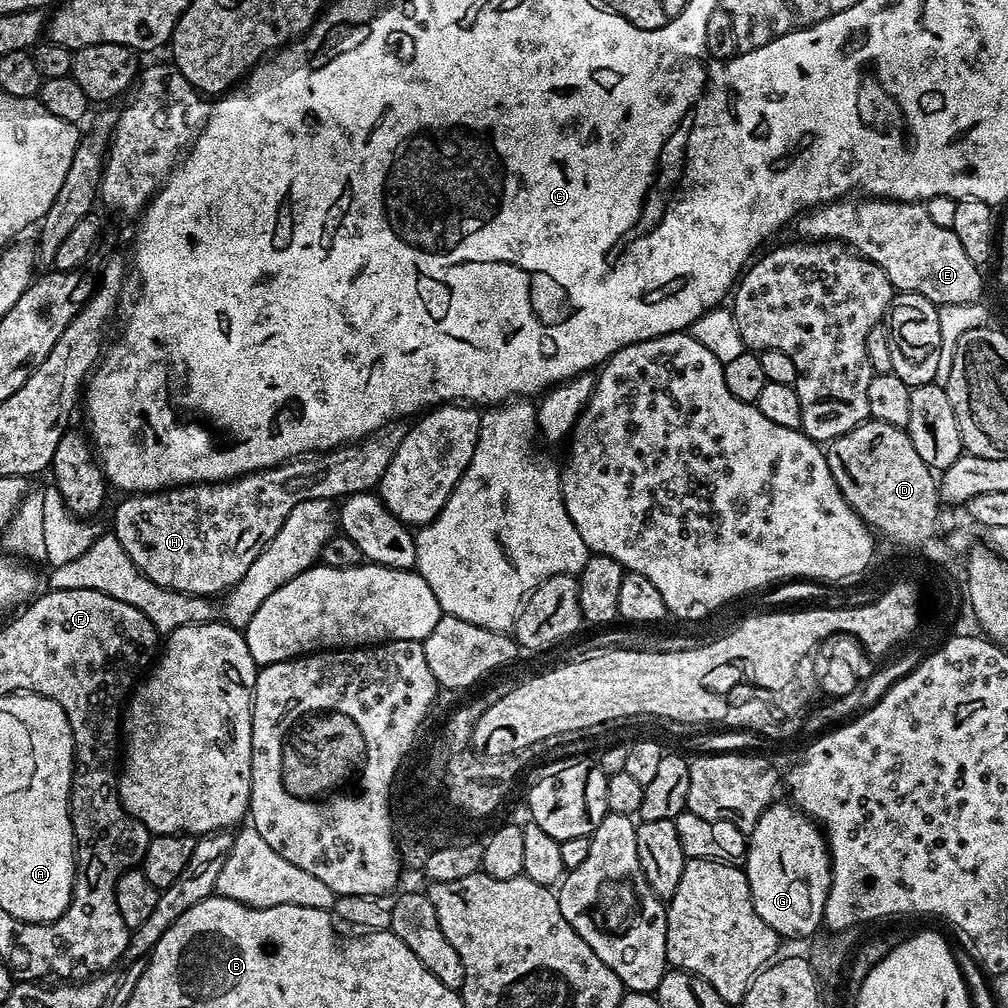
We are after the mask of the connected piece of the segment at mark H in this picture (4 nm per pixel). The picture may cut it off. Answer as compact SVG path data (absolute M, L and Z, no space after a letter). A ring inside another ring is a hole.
M393 422L379 428L355 444L346 444L323 454L305 454L295 460L287 460L285 464L263 468L261 472L248 472L235 480L221 480L218 484L182 484L159 492L125 495L112 516L111 531L118 542L122 542L122 550L126 550L130 562L134 562L150 582L163 588L173 588L175 592L185 592L187 596L219 597L242 582L242 574L250 570L254 558L258 558L274 534L282 530L282 522L290 518L290 510L294 510L294 506L304 500L336 502L345 496L373 491L382 474L386 474L386 466L390 466L402 442L406 428L400 424L403 423Z

